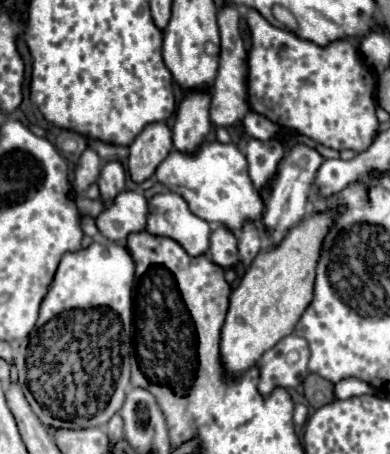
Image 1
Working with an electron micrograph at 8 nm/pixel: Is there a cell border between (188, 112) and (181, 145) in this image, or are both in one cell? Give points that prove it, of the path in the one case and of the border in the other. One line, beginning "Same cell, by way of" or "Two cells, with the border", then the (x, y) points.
Same cell, by way of (180, 140)

